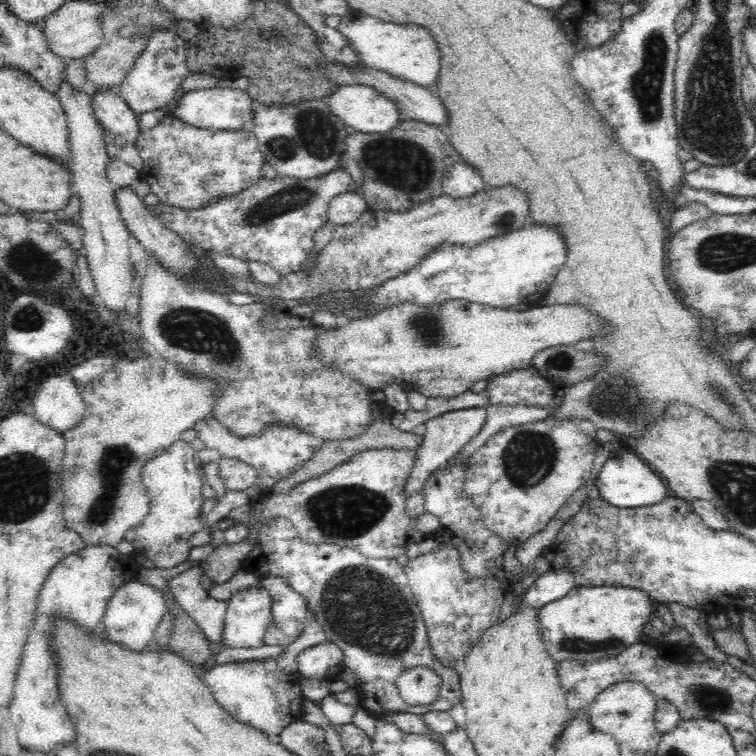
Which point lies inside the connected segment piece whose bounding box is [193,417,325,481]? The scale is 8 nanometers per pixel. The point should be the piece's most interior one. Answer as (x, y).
(278, 449)

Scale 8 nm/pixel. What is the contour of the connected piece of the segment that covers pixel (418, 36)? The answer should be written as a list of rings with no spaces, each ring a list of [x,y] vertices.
[[[356,11],[344,16],[337,29],[346,37],[364,65],[426,88],[432,89],[435,86],[440,54],[428,30],[422,30],[418,26],[382,22],[382,19]]]

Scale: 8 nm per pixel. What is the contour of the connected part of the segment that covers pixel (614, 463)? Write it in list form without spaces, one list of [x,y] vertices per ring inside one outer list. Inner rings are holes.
[[[629,449],[628,452],[617,453],[613,451],[611,457],[602,466],[594,483],[599,490],[599,496],[604,501],[620,508],[652,506],[663,498],[671,496],[670,490],[666,488],[665,481],[645,462],[642,462],[635,452]]]

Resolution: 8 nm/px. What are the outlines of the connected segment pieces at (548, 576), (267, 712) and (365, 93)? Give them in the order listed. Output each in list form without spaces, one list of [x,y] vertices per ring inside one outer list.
[[[548,569],[526,591],[523,602],[541,609],[546,603],[566,596],[576,587],[574,575],[567,570]]]
[[[246,660],[214,666],[205,672],[204,681],[212,690],[215,701],[230,717],[272,736],[302,718],[300,706],[298,710],[292,708],[296,698],[292,686],[298,684],[298,680],[292,682],[287,677],[274,660]]]
[[[366,84],[339,86],[336,92],[328,95],[328,105],[330,105],[332,112],[346,123],[348,128],[354,128],[358,132],[388,132],[402,121],[398,105],[386,95]]]

